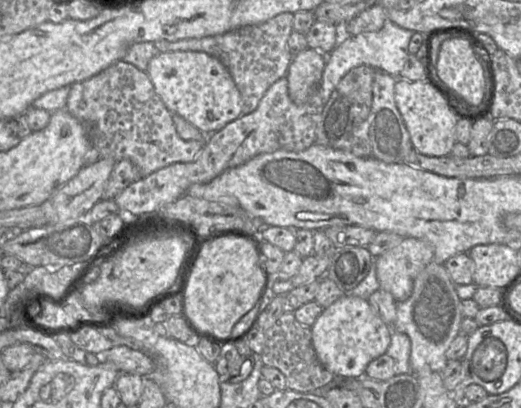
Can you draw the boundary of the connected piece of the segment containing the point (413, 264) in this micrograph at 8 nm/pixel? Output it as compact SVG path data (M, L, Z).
M405 237L402 242L375 258L376 275L380 289L389 292L397 302L407 300L412 294L415 277L433 261L434 249L427 241Z

